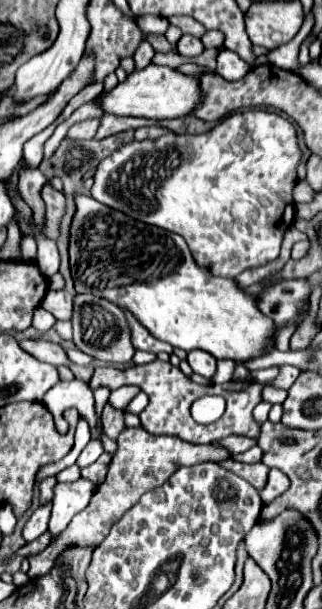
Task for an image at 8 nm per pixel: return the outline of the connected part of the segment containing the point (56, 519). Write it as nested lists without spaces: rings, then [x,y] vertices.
[[[78,479],[74,483],[58,483],[54,487],[54,503],[50,517],[50,535],[56,539],[72,521],[76,513],[86,509],[90,497],[94,495],[94,483],[88,479]]]

